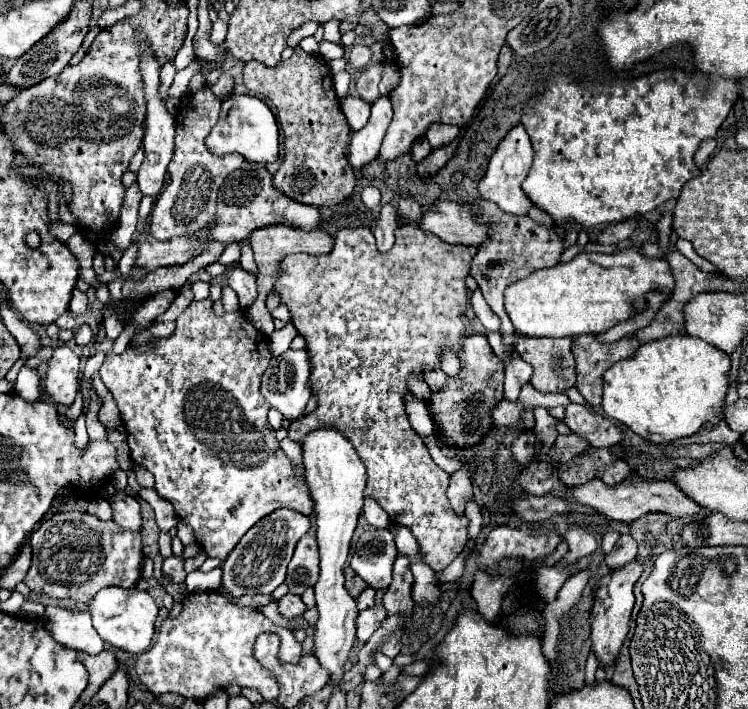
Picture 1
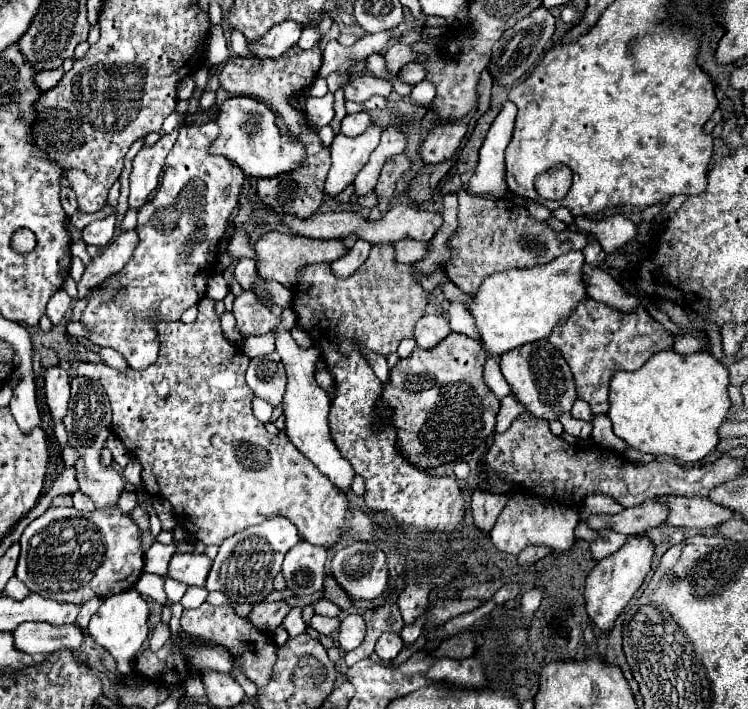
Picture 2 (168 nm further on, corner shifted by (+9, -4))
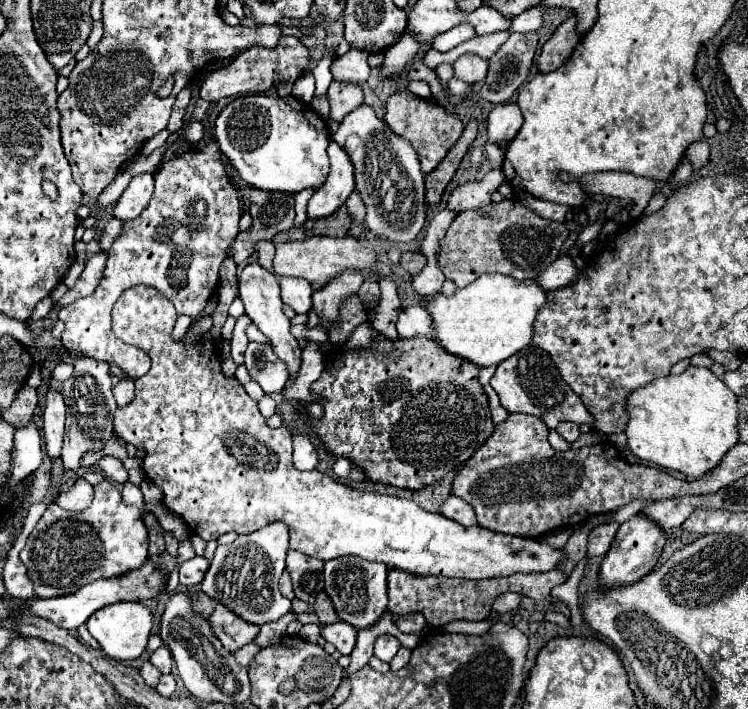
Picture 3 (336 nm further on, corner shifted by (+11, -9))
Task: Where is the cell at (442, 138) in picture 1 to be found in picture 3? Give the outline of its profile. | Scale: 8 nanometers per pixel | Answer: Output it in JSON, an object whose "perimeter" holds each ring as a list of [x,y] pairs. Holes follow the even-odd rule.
{"perimeter":[[[403,89],[401,93],[395,93],[387,101],[385,123],[389,125],[389,129],[395,135],[399,135],[411,143],[411,147],[419,155],[419,163],[421,163],[421,169],[425,175],[431,173],[439,165],[439,161],[449,153],[449,149],[459,141],[459,137],[463,133],[463,123],[457,113],[449,113],[441,105],[431,105],[429,101],[415,97],[407,89]]]}

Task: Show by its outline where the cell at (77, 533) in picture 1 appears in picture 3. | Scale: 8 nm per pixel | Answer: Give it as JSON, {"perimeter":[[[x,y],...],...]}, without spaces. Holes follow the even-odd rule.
{"perimeter":[[[109,481],[95,487],[95,499],[85,511],[69,513],[51,503],[21,551],[21,561],[27,567],[37,597],[49,599],[71,595],[97,579],[121,577],[139,569],[149,557],[147,527],[141,513],[141,509],[125,505],[121,493]]]}

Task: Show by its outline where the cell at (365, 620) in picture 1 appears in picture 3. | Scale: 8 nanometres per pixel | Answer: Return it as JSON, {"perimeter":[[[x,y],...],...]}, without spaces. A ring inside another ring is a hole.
{"perimeter":[[[337,621],[331,625],[325,625],[321,629],[323,639],[327,639],[329,643],[333,643],[337,647],[337,651],[341,655],[349,655],[355,647],[355,639],[357,639],[357,629],[345,621]]]}

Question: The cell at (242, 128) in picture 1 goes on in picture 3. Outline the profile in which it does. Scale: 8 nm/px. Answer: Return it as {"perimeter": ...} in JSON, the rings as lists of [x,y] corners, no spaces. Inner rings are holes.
{"perimeter":[[[249,95],[249,97],[239,97],[235,101],[231,101],[217,117],[215,121],[215,139],[223,151],[223,155],[231,161],[231,165],[237,169],[239,177],[249,183],[251,187],[257,187],[257,189],[263,189],[263,191],[285,191],[285,193],[299,193],[307,187],[317,187],[321,185],[325,179],[327,179],[327,173],[329,173],[329,157],[327,157],[327,143],[329,143],[329,129],[327,129],[327,123],[323,123],[323,119],[311,109],[311,105],[295,99],[295,97],[269,97],[269,95]]]}

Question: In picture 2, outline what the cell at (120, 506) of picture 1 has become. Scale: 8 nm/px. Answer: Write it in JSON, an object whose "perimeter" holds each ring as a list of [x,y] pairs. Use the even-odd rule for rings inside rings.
{"perimeter":[[[75,376],[71,380],[71,400],[69,400],[69,410],[63,422],[69,434],[67,442],[79,452],[79,458],[75,462],[79,490],[87,492],[87,496],[91,496],[97,508],[115,506],[123,490],[123,478],[119,476],[115,468],[107,468],[101,464],[101,450],[105,448],[105,440],[111,434],[111,406],[103,388],[99,388],[99,384],[91,382],[89,378]]]}

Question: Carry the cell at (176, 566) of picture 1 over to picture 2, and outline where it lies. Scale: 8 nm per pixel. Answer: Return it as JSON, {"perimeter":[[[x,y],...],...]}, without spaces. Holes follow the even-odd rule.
{"perimeter":[[[177,552],[169,564],[169,576],[187,586],[205,586],[211,558],[207,554],[181,554]]]}

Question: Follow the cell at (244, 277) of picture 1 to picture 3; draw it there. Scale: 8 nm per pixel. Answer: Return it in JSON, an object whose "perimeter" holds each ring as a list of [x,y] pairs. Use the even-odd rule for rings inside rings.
{"perimeter":[[[241,315],[237,317],[237,323],[235,323],[235,331],[233,331],[233,337],[231,337],[231,357],[237,365],[243,363],[243,353],[249,345],[249,339],[247,339],[247,327],[251,325],[249,317]]]}

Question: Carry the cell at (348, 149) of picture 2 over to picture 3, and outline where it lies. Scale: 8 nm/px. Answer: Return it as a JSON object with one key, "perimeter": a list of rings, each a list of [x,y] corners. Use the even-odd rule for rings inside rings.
{"perimeter":[[[331,141],[327,153],[331,161],[331,171],[325,185],[321,185],[321,189],[317,189],[307,203],[309,219],[321,219],[329,213],[335,213],[335,209],[339,209],[355,189],[355,169],[345,149]]]}

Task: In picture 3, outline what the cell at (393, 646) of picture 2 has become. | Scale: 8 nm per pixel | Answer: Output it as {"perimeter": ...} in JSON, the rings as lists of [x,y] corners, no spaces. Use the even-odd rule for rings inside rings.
{"perimeter":[[[381,635],[375,643],[375,657],[379,657],[381,661],[391,661],[395,657],[395,653],[399,651],[399,641],[393,635]]]}

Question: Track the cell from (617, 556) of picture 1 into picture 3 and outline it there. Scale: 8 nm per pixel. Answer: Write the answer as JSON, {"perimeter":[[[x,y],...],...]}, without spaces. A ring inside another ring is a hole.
{"perimeter":[[[617,523],[597,525],[587,537],[587,557],[603,557],[613,543],[617,527]]]}

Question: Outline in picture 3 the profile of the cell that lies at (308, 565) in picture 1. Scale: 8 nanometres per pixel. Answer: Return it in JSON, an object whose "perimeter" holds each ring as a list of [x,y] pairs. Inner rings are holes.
{"perimeter":[[[291,549],[287,553],[287,571],[289,571],[291,579],[293,579],[293,591],[295,591],[297,599],[309,601],[309,599],[313,599],[323,589],[323,561]]]}

